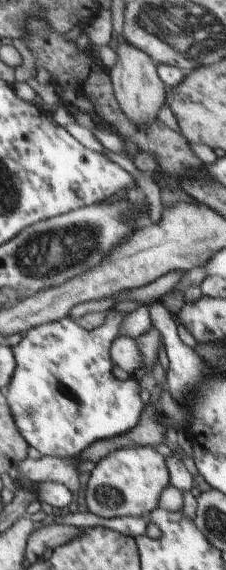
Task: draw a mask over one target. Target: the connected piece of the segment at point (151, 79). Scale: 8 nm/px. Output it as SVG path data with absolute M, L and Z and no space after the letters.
M124 39L119 40L115 48L117 60L114 66L110 68L110 75L113 76L114 82L114 93L118 103L121 104L122 111L137 126L143 128L158 119L158 110L166 99L164 81L160 75L156 75L156 65L152 63L152 58L145 51L129 44Z

